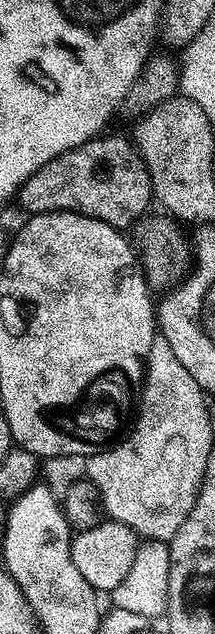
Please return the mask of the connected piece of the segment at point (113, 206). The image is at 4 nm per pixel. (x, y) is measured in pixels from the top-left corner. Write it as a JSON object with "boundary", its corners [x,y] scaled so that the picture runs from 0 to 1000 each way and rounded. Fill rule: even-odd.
{"boundary":[[[456,213],[447,218],[409,221],[400,227],[372,227],[363,233],[298,240],[260,252],[219,256],[181,268],[163,268],[163,274],[144,274],[144,281],[126,281],[126,287],[107,287],[88,304],[88,317],[98,315],[102,325],[121,328],[121,336],[363,333],[381,334],[391,341],[460,344],[549,363],[581,363],[595,353],[628,352],[623,355],[633,355],[679,339],[670,334],[688,331],[693,322],[716,320],[693,270],[651,240],[595,219],[581,222],[563,215],[488,213]]]}

